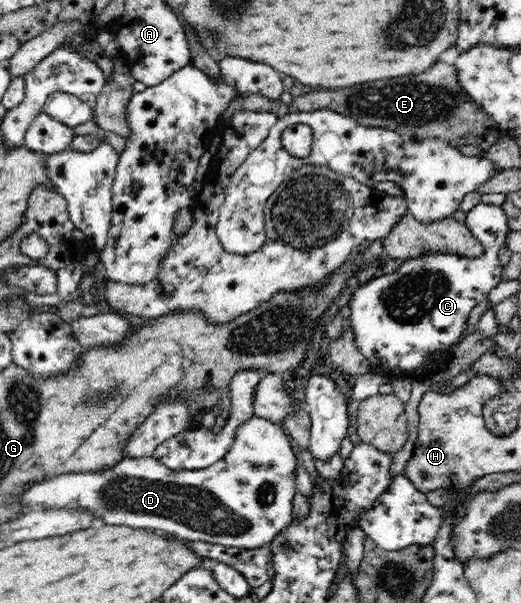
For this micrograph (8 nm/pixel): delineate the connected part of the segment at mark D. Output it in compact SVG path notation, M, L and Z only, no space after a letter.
M250 416L246 422L238 424L236 428L236 436L234 436L234 442L230 446L230 450L214 464L202 468L200 470L174 470L168 468L165 464L162 464L159 460L152 457L142 458L125 458L120 460L114 465L114 468L104 468L104 470L98 470L98 472L70 472L70 474L62 474L62 476L54 476L50 480L44 480L44 482L38 482L34 486L30 486L28 490L24 490L20 494L20 502L26 506L26 508L32 508L32 510L40 511L52 511L54 509L64 508L76 508L76 506L82 506L86 510L90 510L94 514L94 518L100 518L104 520L106 524L114 524L114 526L130 526L130 528L150 528L150 530L164 530L164 532L170 532L170 534L176 534L180 536L184 541L200 541L207 542L223 547L236 547L246 550L252 550L255 548L262 548L267 546L269 542L278 535L292 520L293 516L293 498L294 494L298 491L294 484L294 470L296 470L296 464L298 463L298 450L296 449L294 442L284 432L281 424L270 422L259 416Z

